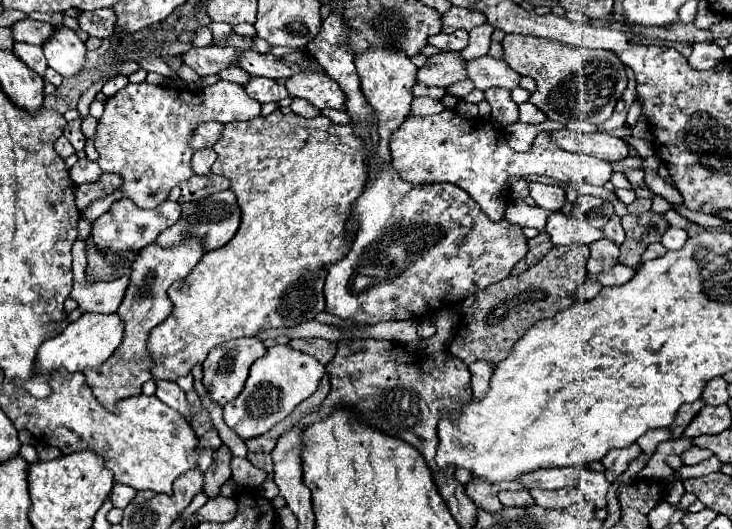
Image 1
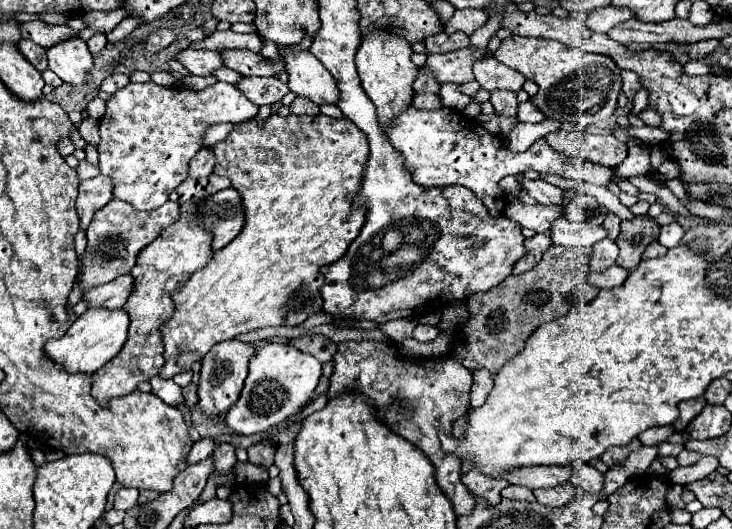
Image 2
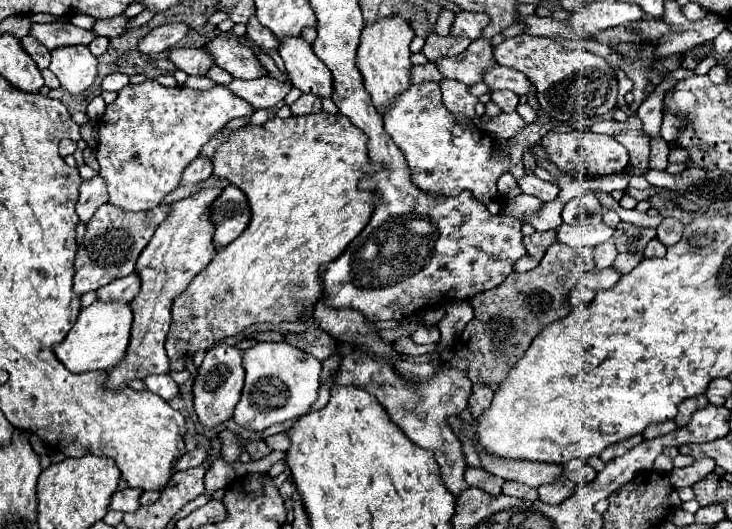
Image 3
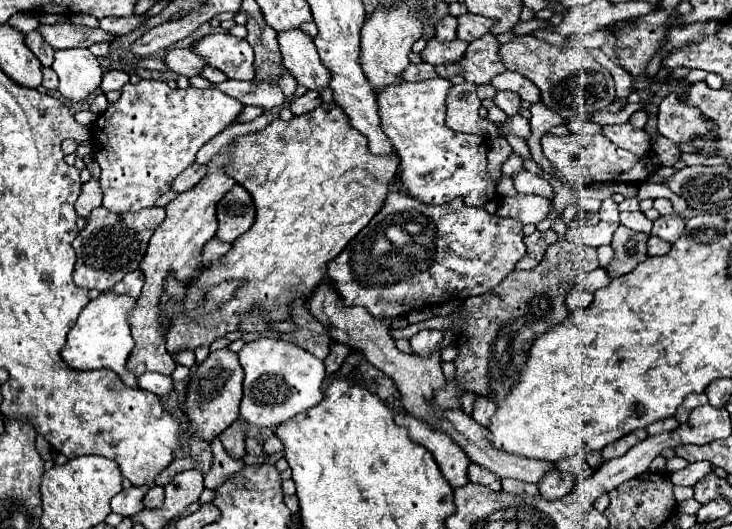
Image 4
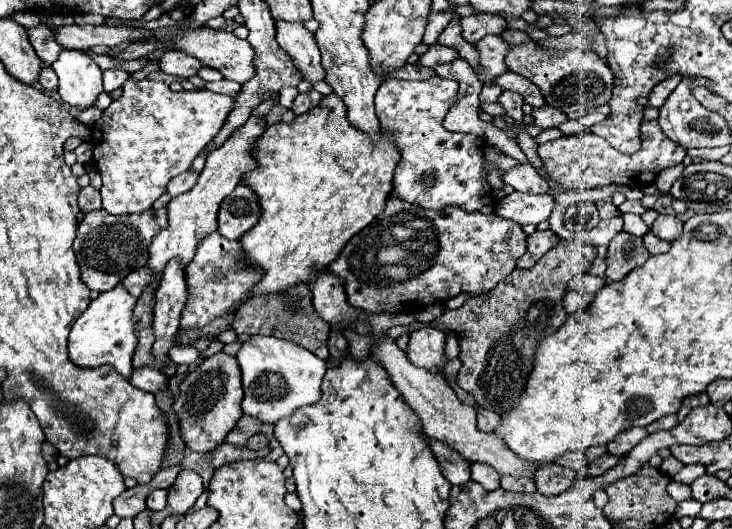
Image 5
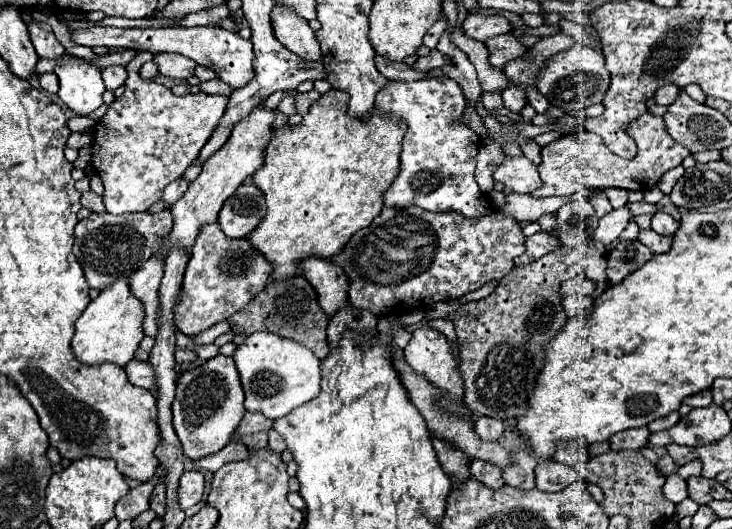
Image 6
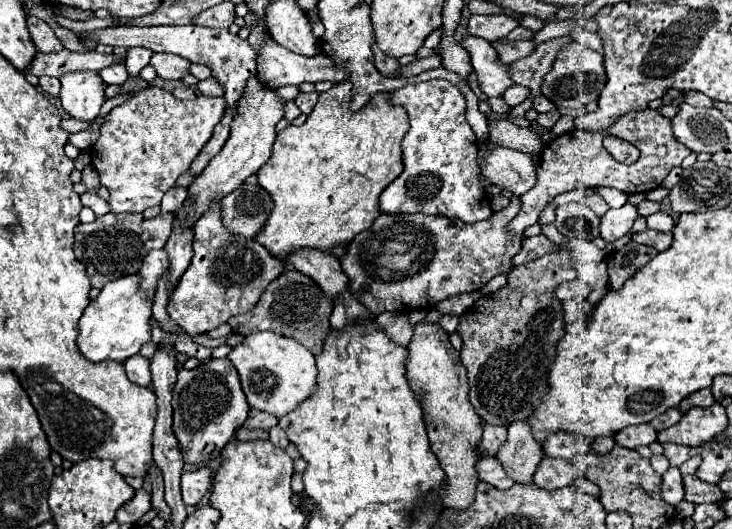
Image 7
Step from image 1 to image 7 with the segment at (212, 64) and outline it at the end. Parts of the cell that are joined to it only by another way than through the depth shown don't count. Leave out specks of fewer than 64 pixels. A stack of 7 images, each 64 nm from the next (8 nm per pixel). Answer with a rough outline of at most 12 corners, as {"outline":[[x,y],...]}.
{"outline":[[152,54],[150,66],[164,80],[180,80],[190,62],[176,54]]}

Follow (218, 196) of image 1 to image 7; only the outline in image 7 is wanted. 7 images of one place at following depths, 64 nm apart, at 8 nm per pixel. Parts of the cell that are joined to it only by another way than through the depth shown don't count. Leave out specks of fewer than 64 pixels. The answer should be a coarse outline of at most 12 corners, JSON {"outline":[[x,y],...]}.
{"outline":[[244,182],[224,196],[230,232],[254,238],[274,202],[262,186]]}

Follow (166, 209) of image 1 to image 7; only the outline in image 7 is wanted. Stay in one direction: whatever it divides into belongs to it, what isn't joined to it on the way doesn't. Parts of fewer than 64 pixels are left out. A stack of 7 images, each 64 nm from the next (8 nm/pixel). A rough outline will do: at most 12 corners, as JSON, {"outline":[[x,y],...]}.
{"outline":[[172,214],[78,224],[74,254],[94,288],[136,274],[164,248]]}

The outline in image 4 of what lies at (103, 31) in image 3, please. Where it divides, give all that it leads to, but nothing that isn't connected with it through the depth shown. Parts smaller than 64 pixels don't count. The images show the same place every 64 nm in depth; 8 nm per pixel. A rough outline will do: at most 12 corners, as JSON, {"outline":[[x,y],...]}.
{"outline":[[146,14],[105,17],[98,26],[119,37],[141,26]]}

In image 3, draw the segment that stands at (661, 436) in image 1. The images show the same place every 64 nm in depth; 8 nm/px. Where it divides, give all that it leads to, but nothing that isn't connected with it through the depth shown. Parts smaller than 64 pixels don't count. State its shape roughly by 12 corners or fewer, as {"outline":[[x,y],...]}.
{"outline":[[674,420],[652,424],[644,430],[644,438],[652,438],[668,434],[676,430]]}

